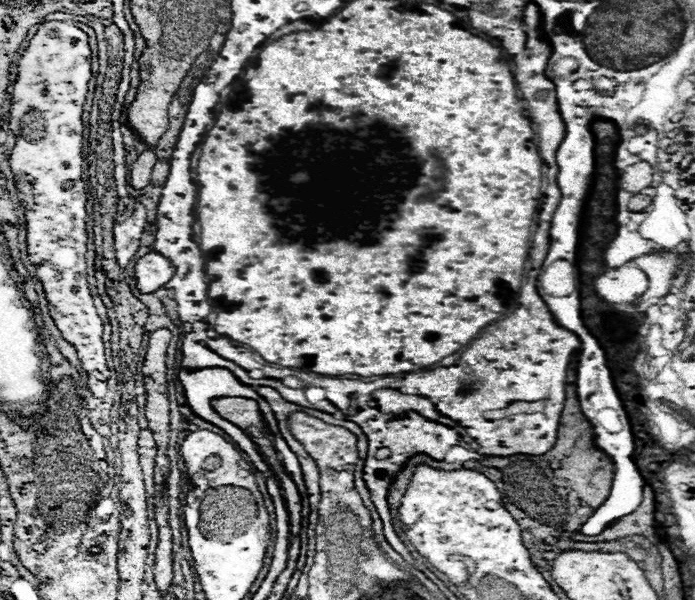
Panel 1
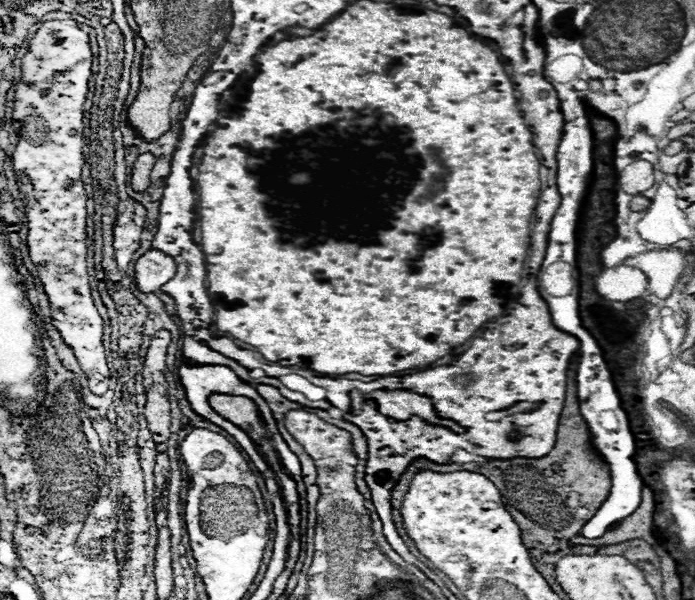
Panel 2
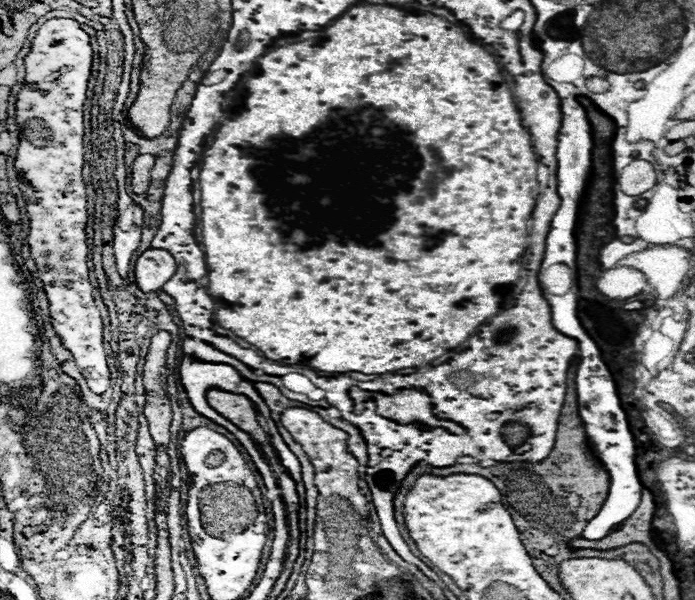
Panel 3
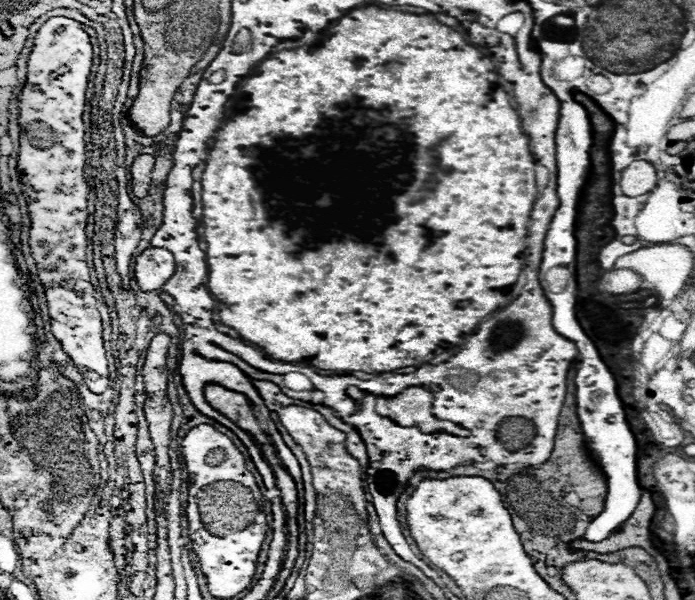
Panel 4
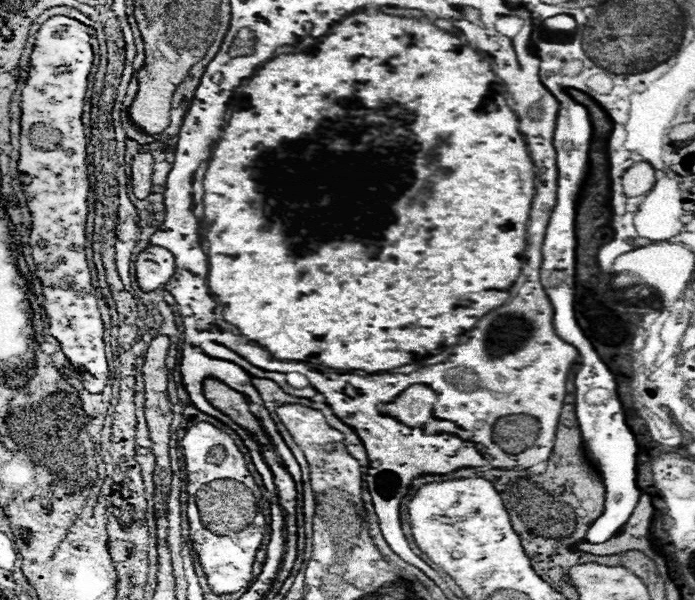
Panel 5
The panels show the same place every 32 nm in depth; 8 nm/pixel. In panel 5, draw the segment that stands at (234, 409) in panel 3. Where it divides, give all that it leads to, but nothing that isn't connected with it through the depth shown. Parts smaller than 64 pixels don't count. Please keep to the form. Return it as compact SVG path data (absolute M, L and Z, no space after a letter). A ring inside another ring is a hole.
M206 380L204 396L214 408L224 412L228 418L232 418L242 428L250 428L252 434L256 434L256 436L266 436L266 432L260 428L256 416L250 412L246 396L242 396L240 392L232 392L232 388L228 388L226 384L220 384L218 380Z

